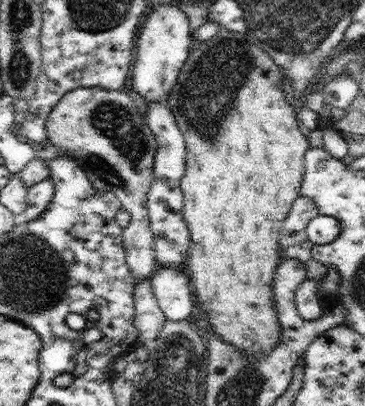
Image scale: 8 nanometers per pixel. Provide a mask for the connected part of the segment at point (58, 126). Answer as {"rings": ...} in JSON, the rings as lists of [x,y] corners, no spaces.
{"rings":[[[90,87],[75,88],[67,92],[50,111],[46,119],[48,141],[37,145],[37,156],[42,161],[52,161],[56,154],[67,155],[82,167],[90,183],[100,191],[110,191],[121,202],[121,209],[130,215],[130,223],[123,228],[123,244],[126,260],[136,285],[144,278],[150,278],[158,264],[154,257],[154,235],[150,229],[147,208],[147,193],[154,181],[153,163],[157,143],[155,134],[147,124],[147,118],[138,112],[136,105],[127,93],[121,90],[106,90],[106,88]]]}

